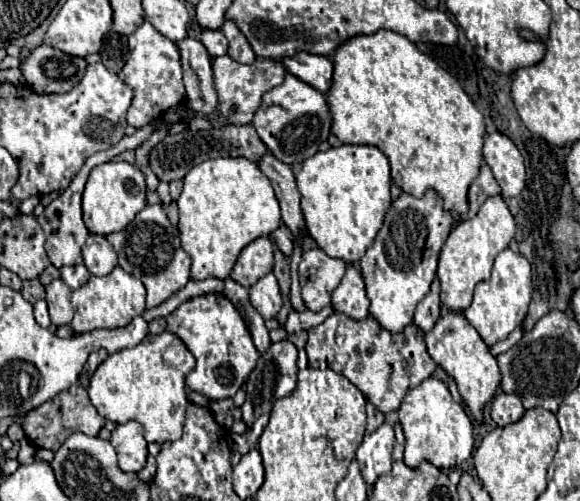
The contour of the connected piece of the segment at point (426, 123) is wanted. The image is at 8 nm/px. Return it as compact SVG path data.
M378 30L374 34L352 36L342 42L334 56L334 76L326 92L326 102L332 114L332 134L344 144L378 146L390 160L392 180L416 198L434 188L444 198L448 212L466 212L466 192L480 172L484 116L466 96L458 80L440 68L430 56L420 52L408 38Z

